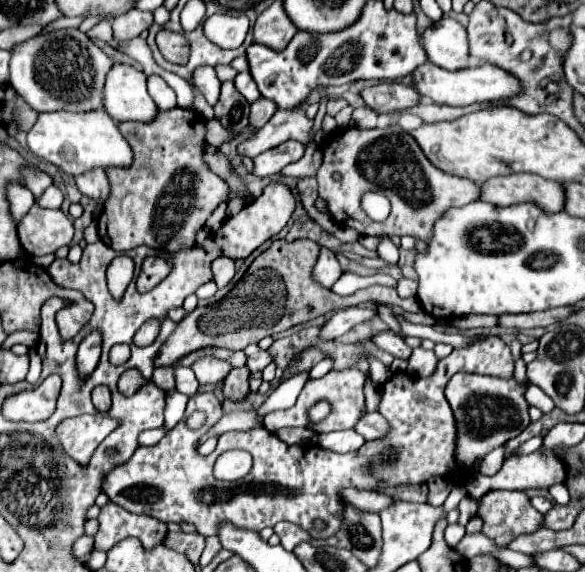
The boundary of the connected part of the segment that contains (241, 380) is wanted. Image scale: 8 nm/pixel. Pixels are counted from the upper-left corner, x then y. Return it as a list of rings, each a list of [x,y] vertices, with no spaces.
[[[247,367],[231,369],[229,375],[221,383],[221,391],[223,391],[223,397],[231,401],[247,399],[247,395],[251,393],[249,383],[247,383]]]

